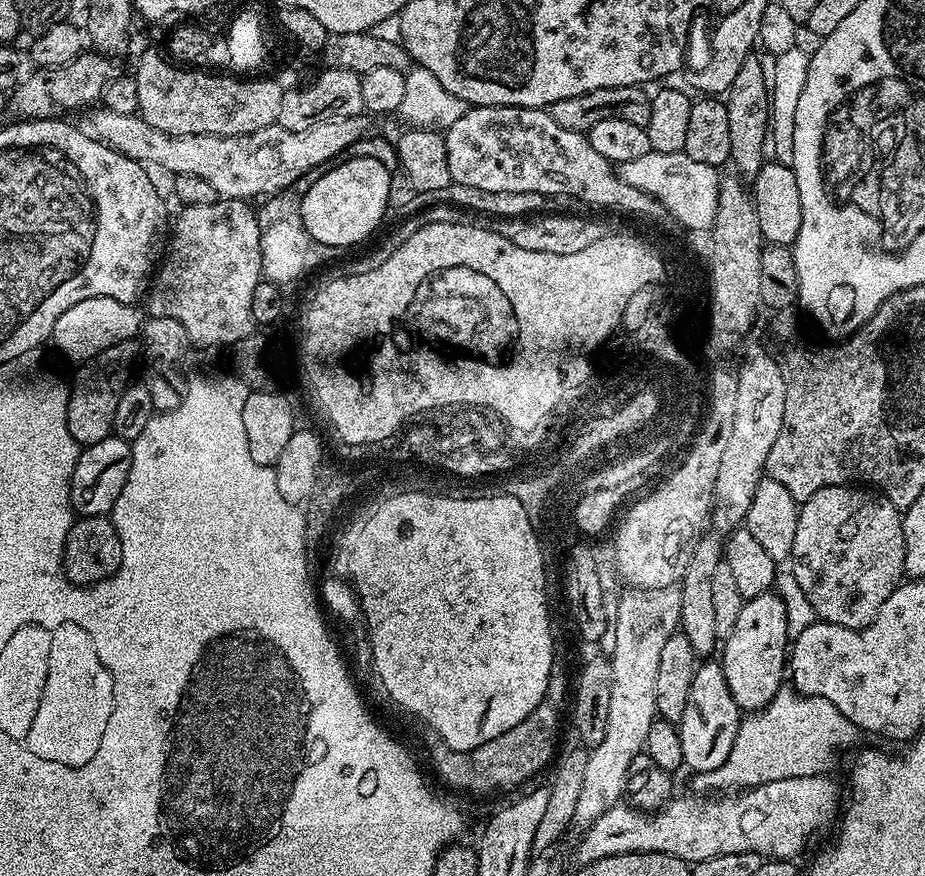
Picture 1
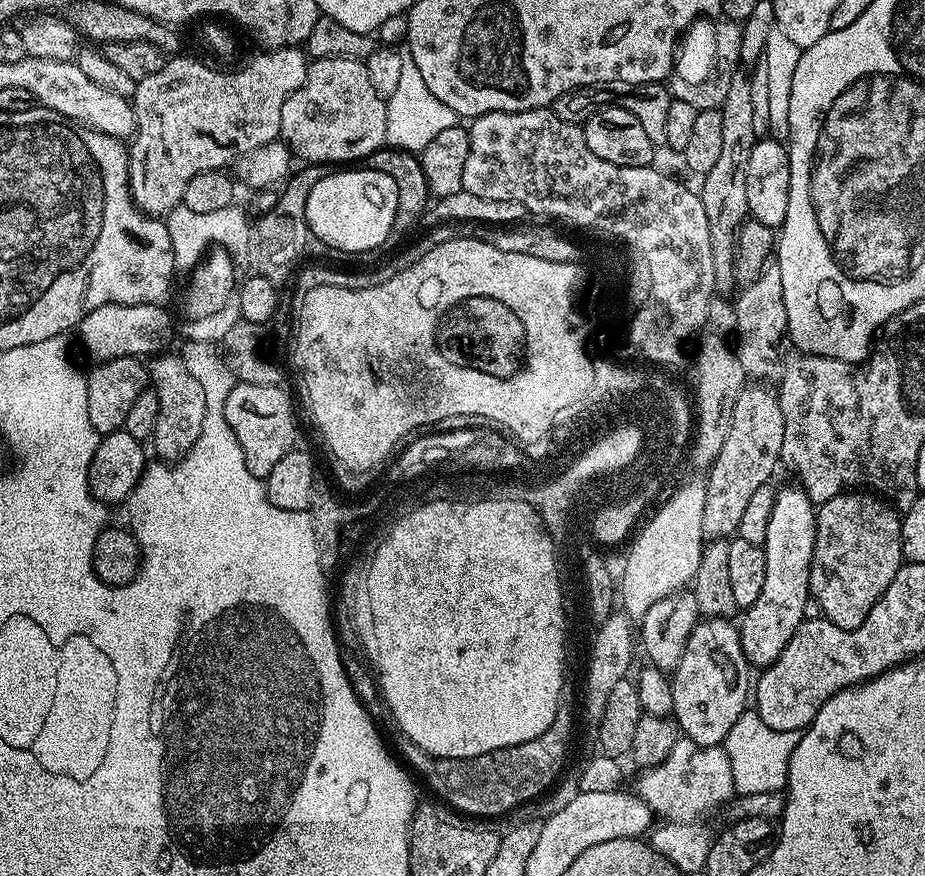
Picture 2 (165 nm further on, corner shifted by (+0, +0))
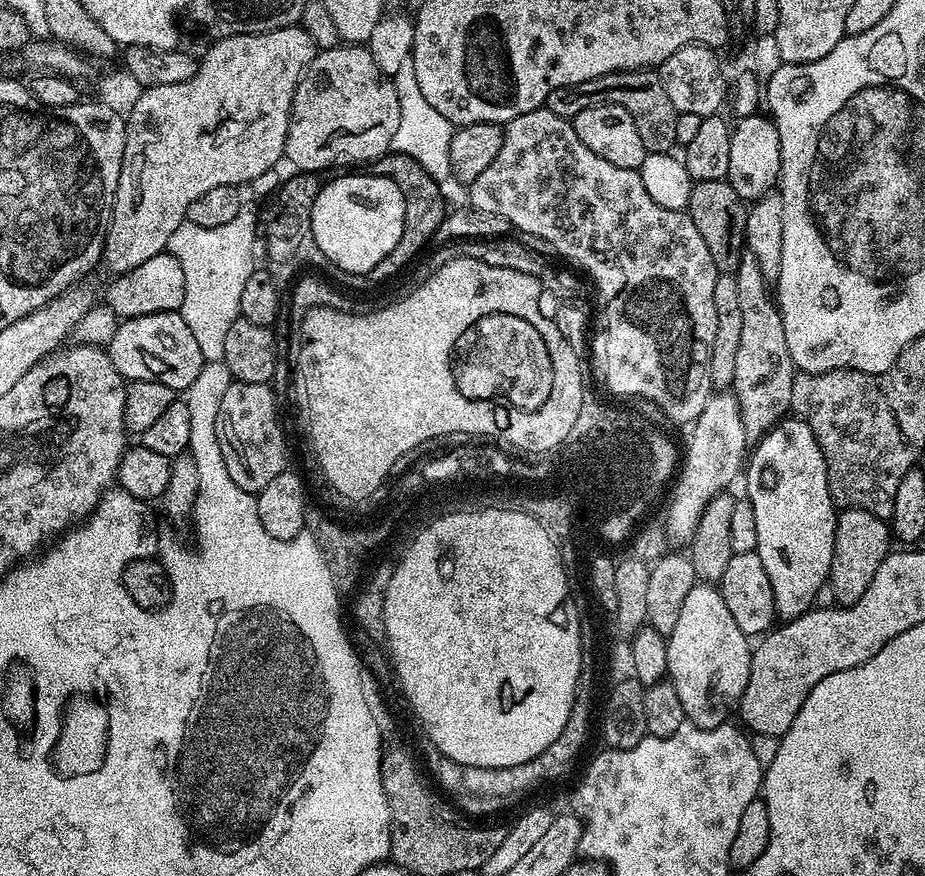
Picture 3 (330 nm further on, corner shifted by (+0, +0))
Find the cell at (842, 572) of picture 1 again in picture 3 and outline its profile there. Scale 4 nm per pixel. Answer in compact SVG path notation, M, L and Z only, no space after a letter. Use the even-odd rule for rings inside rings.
M845 508L836 518L836 537L834 538L834 558L832 569L828 575L834 586L834 598L837 605L847 606L858 602L862 594L866 594L866 586L874 582L874 574L878 574L878 566L887 558L894 537L889 525L883 519L866 510Z

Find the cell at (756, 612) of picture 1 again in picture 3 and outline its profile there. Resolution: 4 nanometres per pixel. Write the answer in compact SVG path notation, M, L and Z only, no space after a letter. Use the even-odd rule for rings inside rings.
M785 418L755 441L746 460L746 476L747 472L746 498L754 506L754 519L758 525L755 552L762 558L762 566L766 566L766 578L770 578L774 590L777 617L784 622L796 620L812 611L818 590L829 583L828 575L832 569L838 509L830 494L826 458L814 438L814 430L810 430L805 420Z

